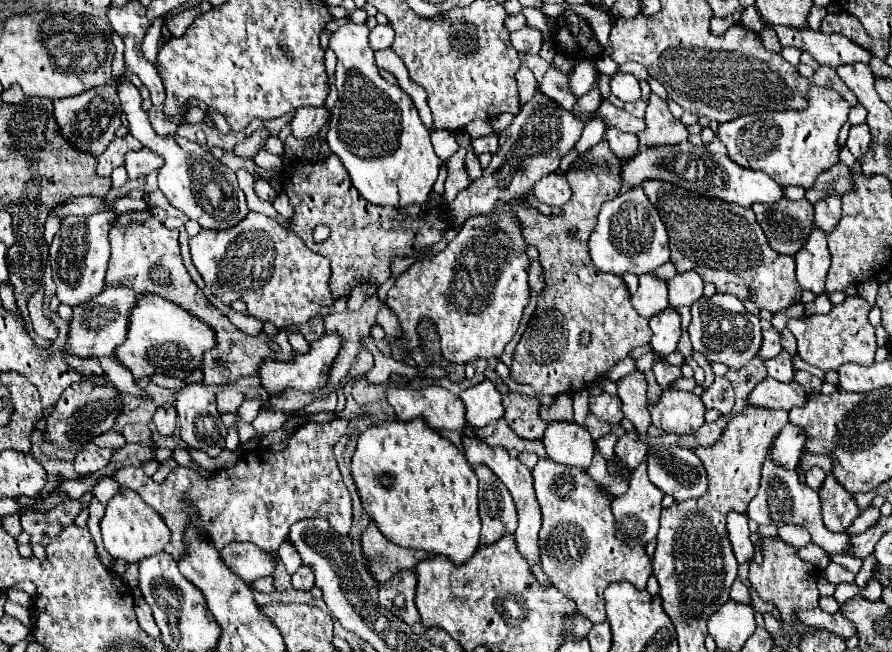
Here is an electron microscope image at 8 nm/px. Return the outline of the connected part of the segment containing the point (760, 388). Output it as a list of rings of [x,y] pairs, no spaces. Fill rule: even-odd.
[[[771,376],[763,378],[753,392],[749,392],[747,404],[751,406],[765,406],[765,408],[775,408],[775,410],[791,410],[795,406],[803,406],[807,402],[807,394],[797,382],[783,384]]]

